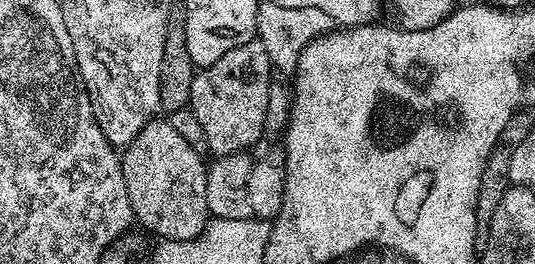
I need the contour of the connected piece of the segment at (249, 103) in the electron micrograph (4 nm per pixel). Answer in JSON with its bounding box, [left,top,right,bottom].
[188,38,274,157]

